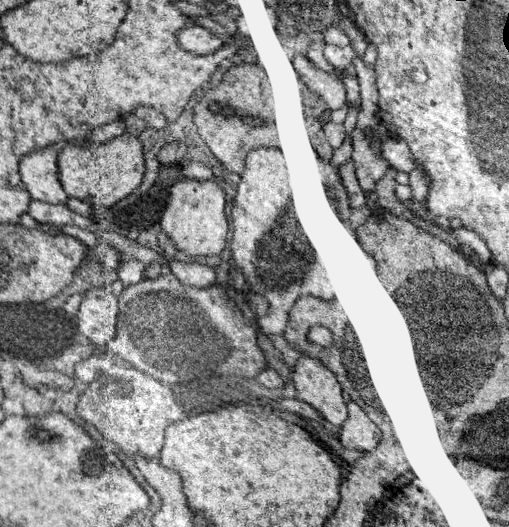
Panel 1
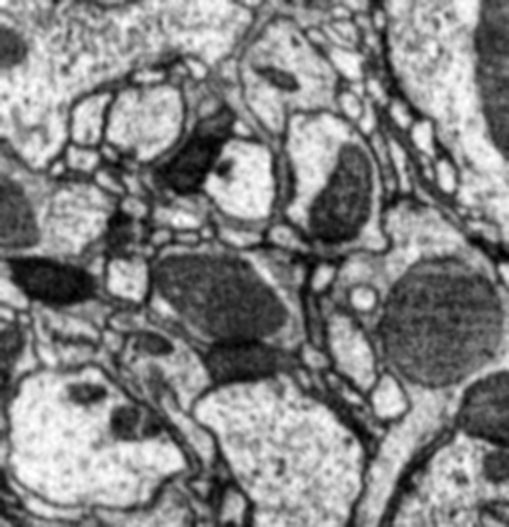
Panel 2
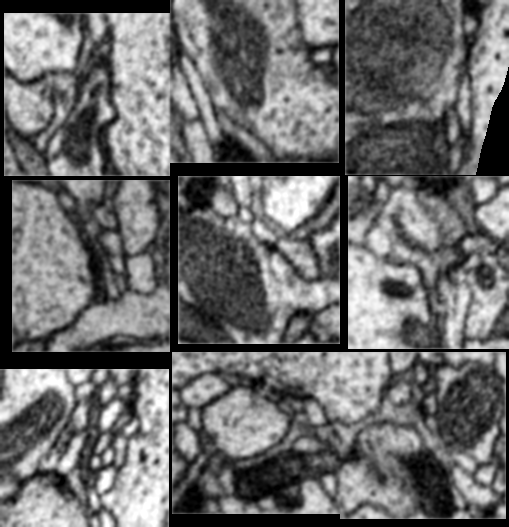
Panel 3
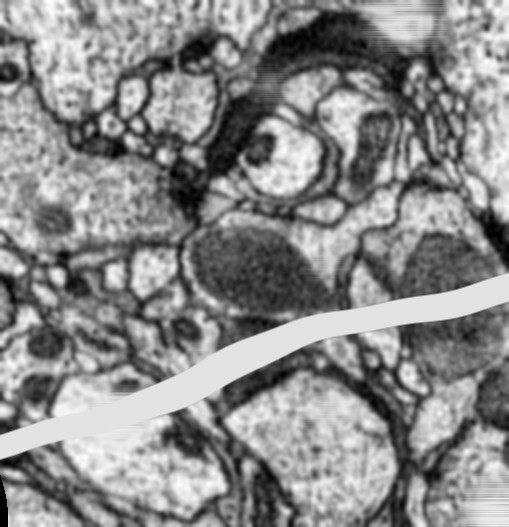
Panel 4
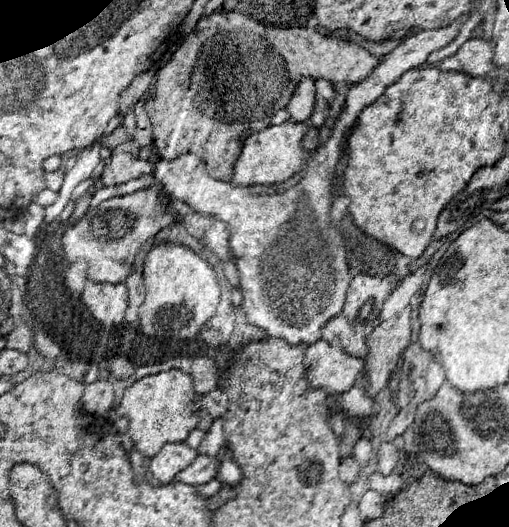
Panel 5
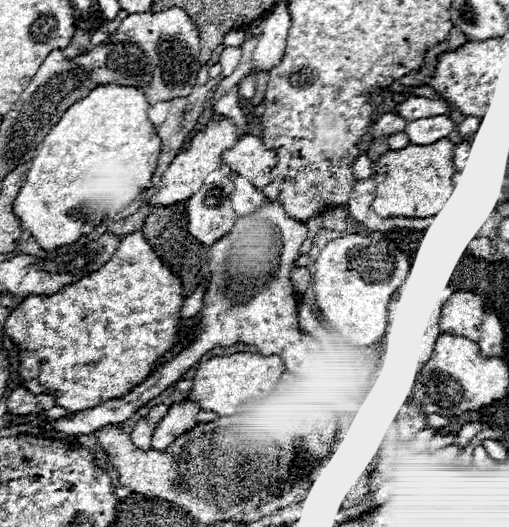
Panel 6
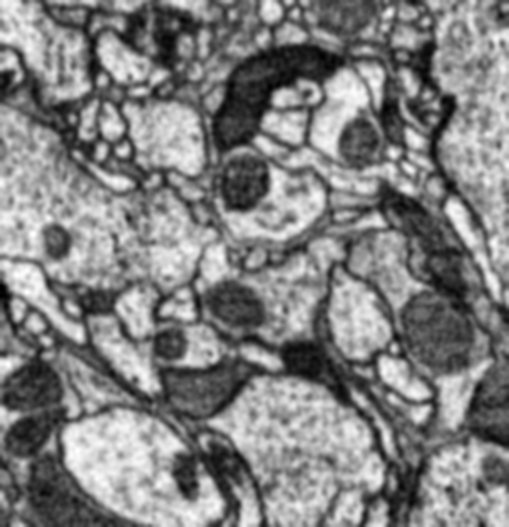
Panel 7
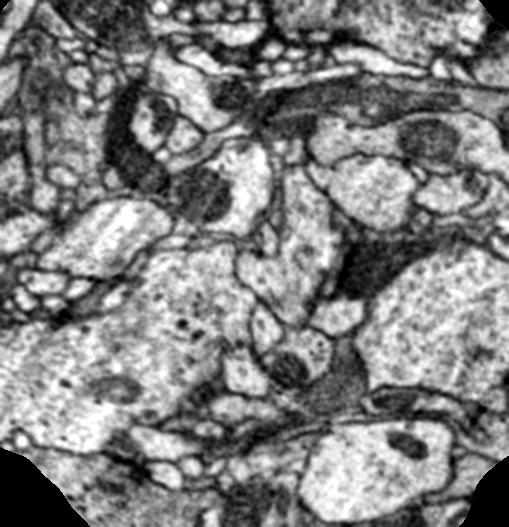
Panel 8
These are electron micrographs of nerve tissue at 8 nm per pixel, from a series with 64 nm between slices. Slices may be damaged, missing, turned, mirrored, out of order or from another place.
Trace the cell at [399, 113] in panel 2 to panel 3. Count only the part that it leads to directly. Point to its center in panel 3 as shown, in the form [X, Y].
[109, 415]

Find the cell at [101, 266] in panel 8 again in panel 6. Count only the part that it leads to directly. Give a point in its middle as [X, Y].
[416, 181]

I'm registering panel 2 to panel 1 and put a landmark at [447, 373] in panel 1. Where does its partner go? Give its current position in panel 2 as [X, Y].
[449, 350]

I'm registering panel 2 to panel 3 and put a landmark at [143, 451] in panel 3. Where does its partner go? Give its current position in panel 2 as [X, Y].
[458, 137]

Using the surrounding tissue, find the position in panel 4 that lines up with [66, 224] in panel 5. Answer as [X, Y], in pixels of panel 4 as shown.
[401, 88]

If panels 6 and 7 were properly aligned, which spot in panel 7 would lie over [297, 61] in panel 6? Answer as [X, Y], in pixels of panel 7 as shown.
[39, 250]

